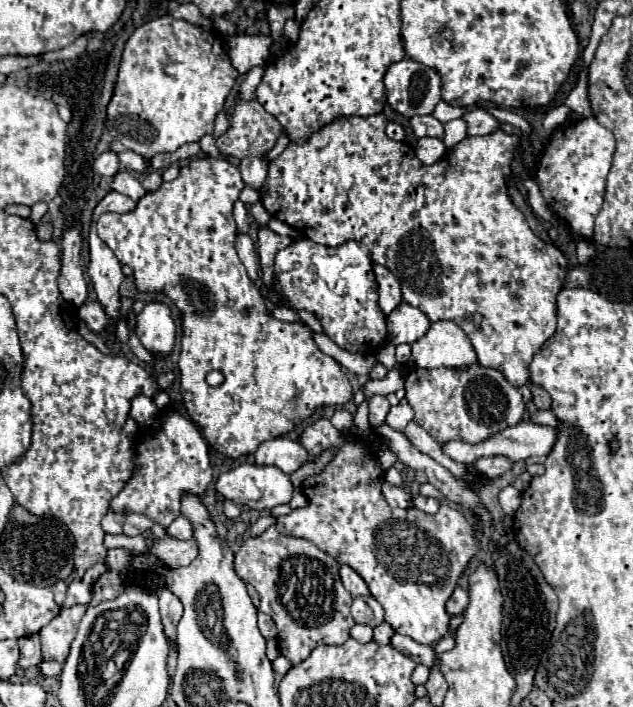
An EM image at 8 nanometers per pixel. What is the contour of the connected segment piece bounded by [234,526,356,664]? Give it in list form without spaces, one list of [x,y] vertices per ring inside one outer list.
[[[268,526],[264,534],[256,538],[248,538],[242,548],[236,554],[236,570],[240,578],[250,582],[256,592],[260,594],[260,612],[272,616],[278,628],[278,648],[280,654],[286,656],[292,664],[300,664],[310,656],[310,652],[320,644],[332,644],[340,646],[350,638],[350,628],[356,624],[350,616],[350,602],[352,596],[344,590],[340,574],[338,574],[338,562],[322,552],[312,542],[300,540],[300,538],[288,538],[282,536],[274,526]]]

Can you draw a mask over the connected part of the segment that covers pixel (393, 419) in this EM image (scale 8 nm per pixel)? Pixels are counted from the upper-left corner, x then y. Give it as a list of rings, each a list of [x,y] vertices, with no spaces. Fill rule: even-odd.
[[[402,402],[402,404],[390,408],[388,418],[386,418],[386,424],[388,424],[392,430],[402,432],[402,430],[406,428],[406,424],[408,424],[412,418],[414,418],[414,410],[412,410],[406,402]]]

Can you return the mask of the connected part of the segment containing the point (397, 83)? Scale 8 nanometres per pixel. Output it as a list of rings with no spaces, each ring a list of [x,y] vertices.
[[[404,58],[386,72],[386,90],[390,106],[406,118],[414,114],[432,114],[440,102],[440,76],[436,70]]]

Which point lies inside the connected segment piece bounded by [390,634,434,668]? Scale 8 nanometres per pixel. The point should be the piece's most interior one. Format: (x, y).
(421, 654)

